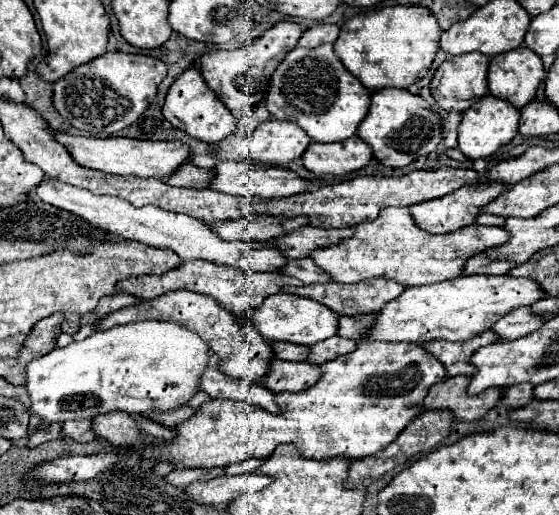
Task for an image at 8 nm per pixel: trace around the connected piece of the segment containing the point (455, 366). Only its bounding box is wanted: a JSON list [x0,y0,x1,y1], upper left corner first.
[429,331,497,377]

